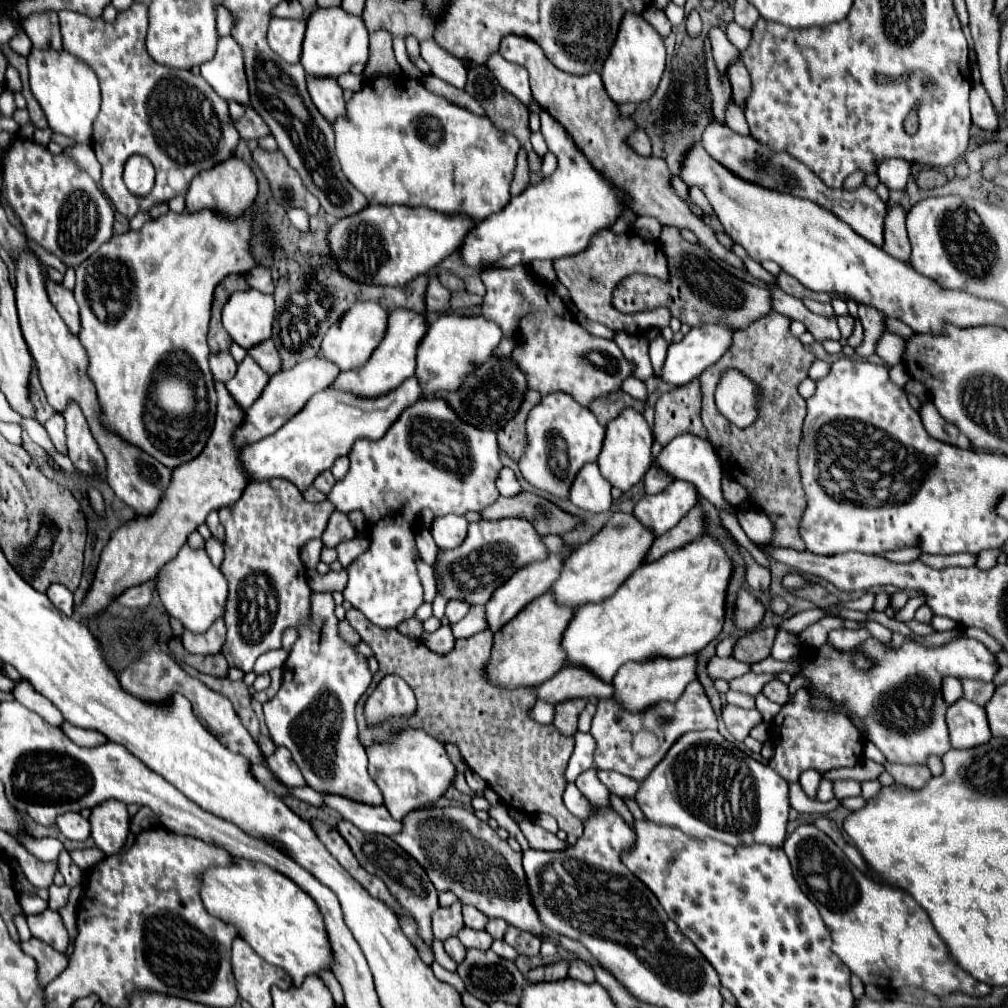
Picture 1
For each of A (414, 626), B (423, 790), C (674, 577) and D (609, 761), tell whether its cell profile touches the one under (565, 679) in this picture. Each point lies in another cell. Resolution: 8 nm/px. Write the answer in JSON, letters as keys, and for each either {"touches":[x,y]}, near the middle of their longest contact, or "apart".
{"A":"apart","B":"apart","C":{"touches":[589,672]},"D":{"touches":[604,697]}}

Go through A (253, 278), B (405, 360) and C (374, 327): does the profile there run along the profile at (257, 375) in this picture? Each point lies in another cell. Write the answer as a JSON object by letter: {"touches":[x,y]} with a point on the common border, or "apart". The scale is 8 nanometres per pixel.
{"A":"apart","B":"apart","C":"apart"}

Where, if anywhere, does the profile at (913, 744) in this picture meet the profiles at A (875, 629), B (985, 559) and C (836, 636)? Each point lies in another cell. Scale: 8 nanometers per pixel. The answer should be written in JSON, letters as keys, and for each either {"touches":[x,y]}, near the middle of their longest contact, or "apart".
{"A":{"touches":[880,640]},"B":"apart","C":{"touches":[838,648]}}

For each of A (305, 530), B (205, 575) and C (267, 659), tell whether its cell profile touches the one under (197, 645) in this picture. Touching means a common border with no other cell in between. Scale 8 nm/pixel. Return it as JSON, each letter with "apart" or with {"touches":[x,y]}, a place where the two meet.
{"A":{"touches":[225,634]},"B":{"touches":[206,630]},"C":"apart"}

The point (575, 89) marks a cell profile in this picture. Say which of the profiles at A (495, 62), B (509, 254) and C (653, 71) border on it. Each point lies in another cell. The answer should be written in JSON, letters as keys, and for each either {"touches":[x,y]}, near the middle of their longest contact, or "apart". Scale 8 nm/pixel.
{"A":{"touches":[523,68]},"B":{"touches":[586,156]},"C":{"touches":[605,90]}}

